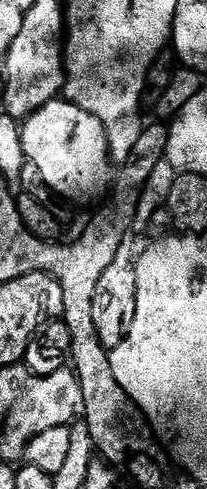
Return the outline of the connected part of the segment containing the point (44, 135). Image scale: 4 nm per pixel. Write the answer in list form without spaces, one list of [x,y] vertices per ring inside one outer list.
[[[58,98],[25,117],[20,132],[26,161],[39,166],[39,174],[43,174],[47,186],[61,196],[78,202],[108,182],[109,143],[103,122],[95,114],[89,114],[70,100]]]

